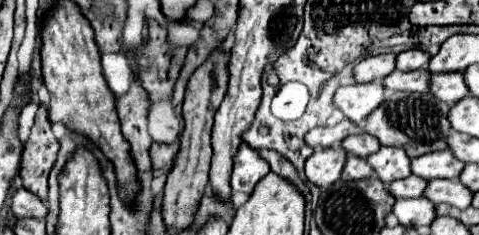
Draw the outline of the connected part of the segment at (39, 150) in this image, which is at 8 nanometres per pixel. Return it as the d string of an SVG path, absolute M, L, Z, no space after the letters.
M41 105L35 123L31 127L31 135L25 143L21 179L23 187L35 193L41 201L47 201L47 179L57 161L59 141L51 131L51 123L47 119L47 107Z

